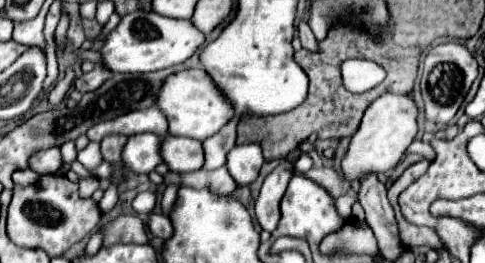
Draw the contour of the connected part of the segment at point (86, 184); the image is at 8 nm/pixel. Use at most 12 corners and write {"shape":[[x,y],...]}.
{"shape":[[95,177],[79,179],[79,194],[89,198],[99,188]]}

